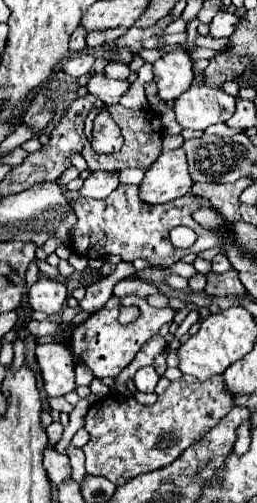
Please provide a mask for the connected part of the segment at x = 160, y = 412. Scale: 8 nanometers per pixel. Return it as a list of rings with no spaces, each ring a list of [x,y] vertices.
[[[182,376],[172,381],[152,406],[140,404],[134,396],[106,396],[94,402],[84,418],[84,428],[90,434],[90,442],[82,448],[86,454],[86,470],[88,474],[108,478],[116,486],[138,474],[160,470],[196,444],[232,408],[234,400],[224,390],[222,376],[206,382]]]

